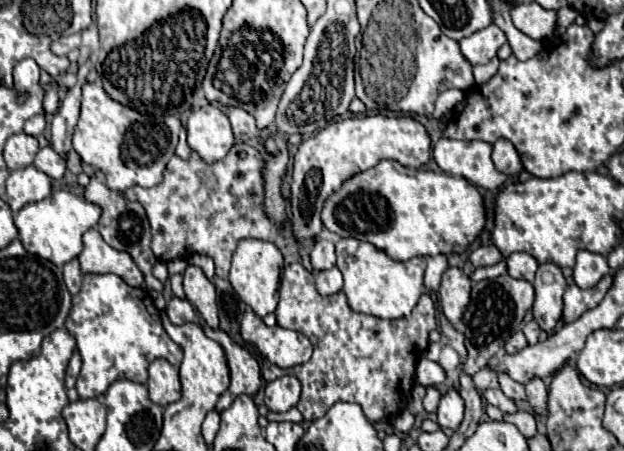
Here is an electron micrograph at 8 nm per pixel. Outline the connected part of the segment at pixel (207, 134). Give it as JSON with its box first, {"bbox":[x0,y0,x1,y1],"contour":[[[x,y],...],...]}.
{"bbox":[186,105,234,163],"contour":[[[206,105],[194,111],[186,123],[188,145],[206,161],[214,163],[232,149],[234,135],[230,129],[230,119],[218,107]]]}

